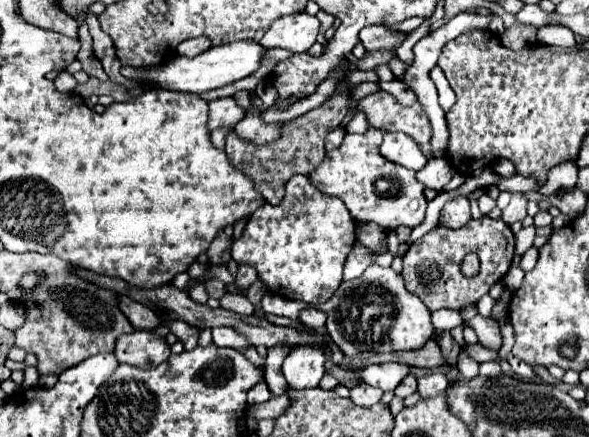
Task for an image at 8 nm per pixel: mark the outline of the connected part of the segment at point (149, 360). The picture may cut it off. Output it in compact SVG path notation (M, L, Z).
M135 330L121 334L115 342L115 358L121 364L133 364L137 368L153 368L169 358L169 346L153 332Z

